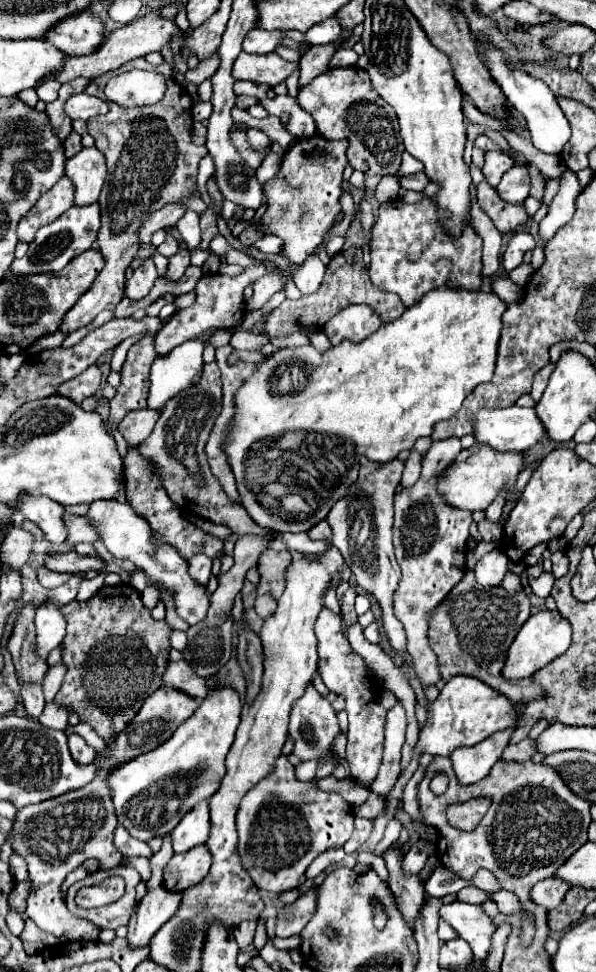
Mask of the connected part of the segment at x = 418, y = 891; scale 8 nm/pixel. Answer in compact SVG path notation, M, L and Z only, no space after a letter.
M388 849L384 855L388 871L390 871L390 879L388 879L388 887L394 895L396 907L402 913L404 921L408 923L410 929L414 929L416 919L422 911L424 905L424 887L422 881L418 879L418 875L402 875L400 871L400 863L402 863L402 849Z

